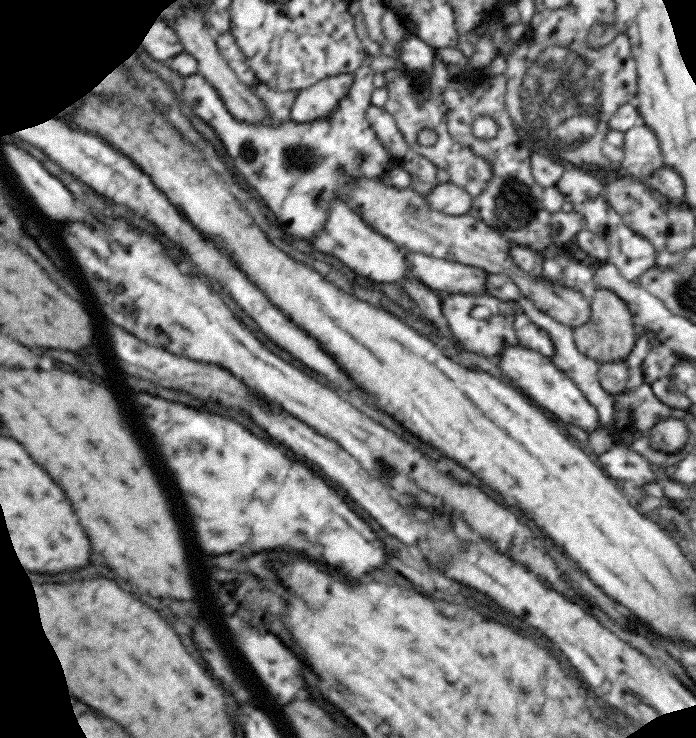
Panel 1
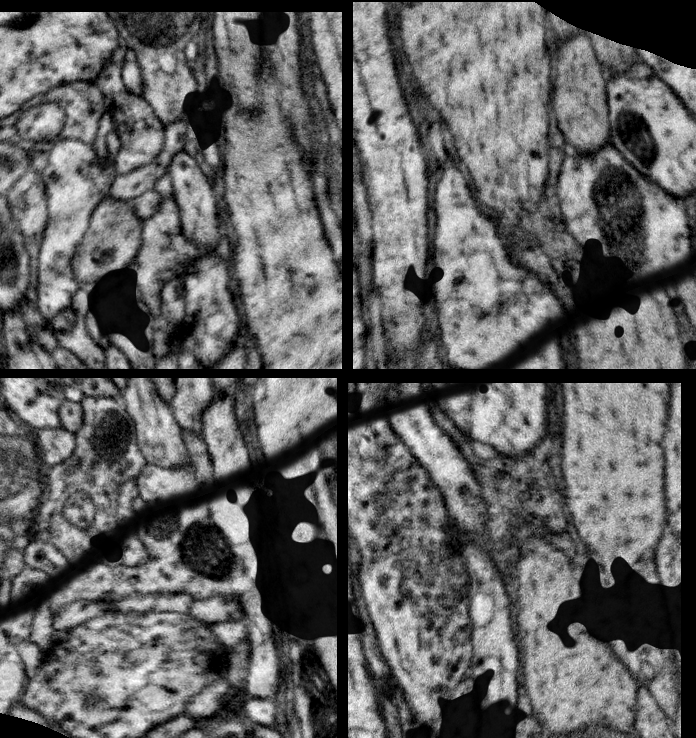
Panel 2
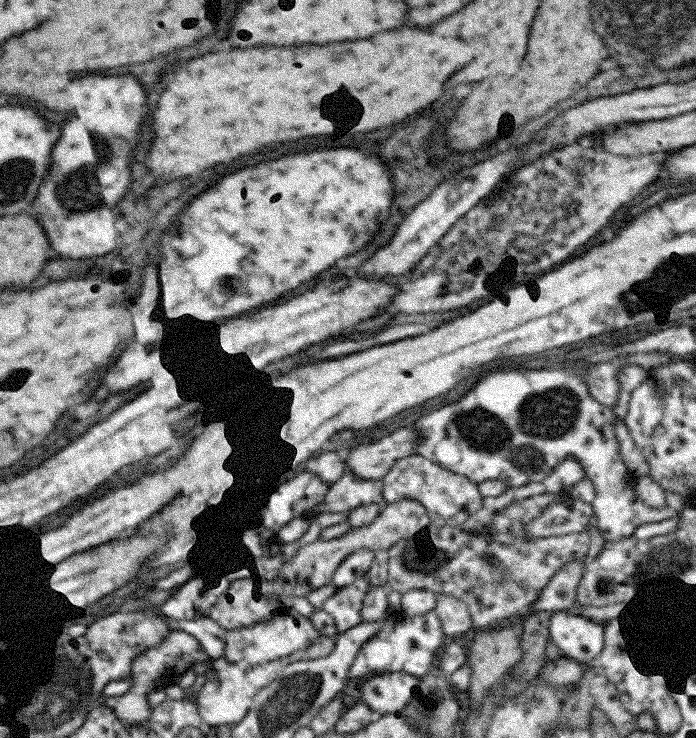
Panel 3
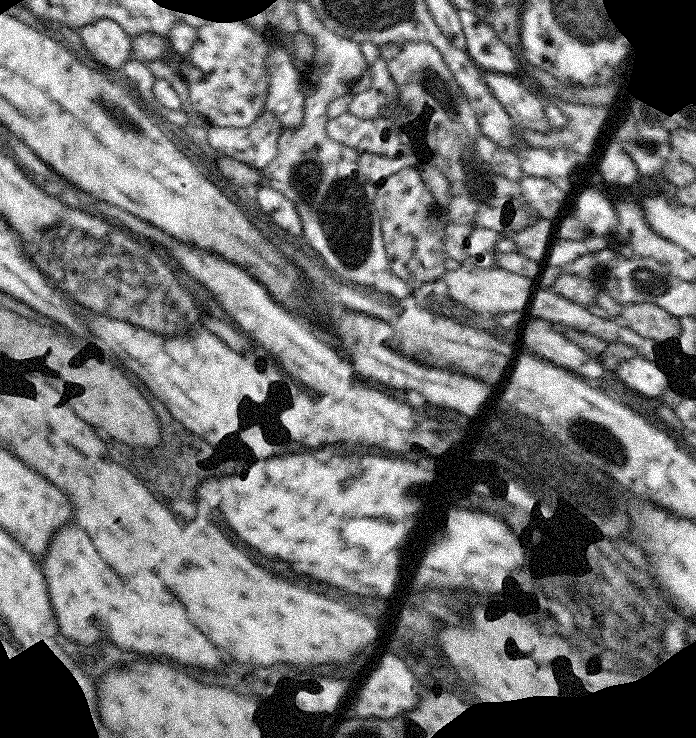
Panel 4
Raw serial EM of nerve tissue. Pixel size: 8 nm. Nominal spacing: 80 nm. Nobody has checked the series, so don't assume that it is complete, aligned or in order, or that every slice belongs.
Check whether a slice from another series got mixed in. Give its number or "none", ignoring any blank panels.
none

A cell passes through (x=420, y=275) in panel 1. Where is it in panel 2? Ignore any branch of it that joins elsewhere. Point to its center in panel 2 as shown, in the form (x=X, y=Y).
(x=193, y=390)

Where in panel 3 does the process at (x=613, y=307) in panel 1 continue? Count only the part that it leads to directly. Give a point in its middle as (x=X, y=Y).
(x=245, y=603)

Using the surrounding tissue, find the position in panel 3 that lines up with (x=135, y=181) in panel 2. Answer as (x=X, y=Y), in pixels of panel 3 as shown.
(x=212, y=639)

